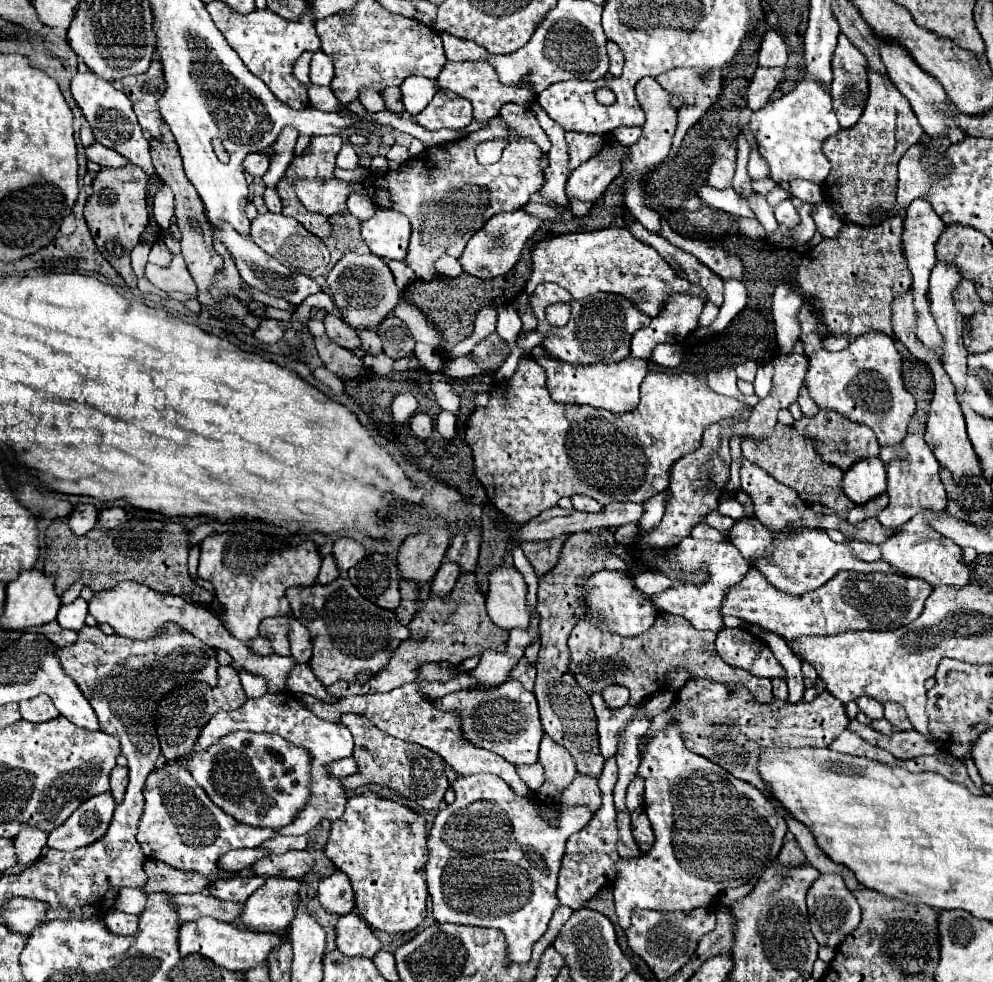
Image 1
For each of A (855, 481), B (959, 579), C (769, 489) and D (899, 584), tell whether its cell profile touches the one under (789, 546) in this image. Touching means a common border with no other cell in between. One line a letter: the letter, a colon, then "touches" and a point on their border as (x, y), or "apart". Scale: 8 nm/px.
A: apart
B: touches (891, 565)
C: touches (801, 527)
D: touches (823, 583)

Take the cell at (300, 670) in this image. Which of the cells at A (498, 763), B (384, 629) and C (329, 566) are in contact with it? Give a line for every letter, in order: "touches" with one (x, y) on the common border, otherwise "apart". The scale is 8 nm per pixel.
A: touches (318, 698)
B: touches (316, 677)
C: apart

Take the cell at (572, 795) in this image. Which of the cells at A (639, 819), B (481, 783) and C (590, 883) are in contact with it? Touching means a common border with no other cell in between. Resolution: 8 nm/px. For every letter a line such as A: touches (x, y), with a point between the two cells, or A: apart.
A: apart
B: touches (578, 805)
C: touches (600, 795)

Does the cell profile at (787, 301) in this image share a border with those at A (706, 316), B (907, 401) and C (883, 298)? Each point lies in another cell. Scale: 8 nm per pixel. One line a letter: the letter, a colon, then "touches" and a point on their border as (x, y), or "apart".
A: apart
B: touches (798, 320)
C: touches (800, 292)

